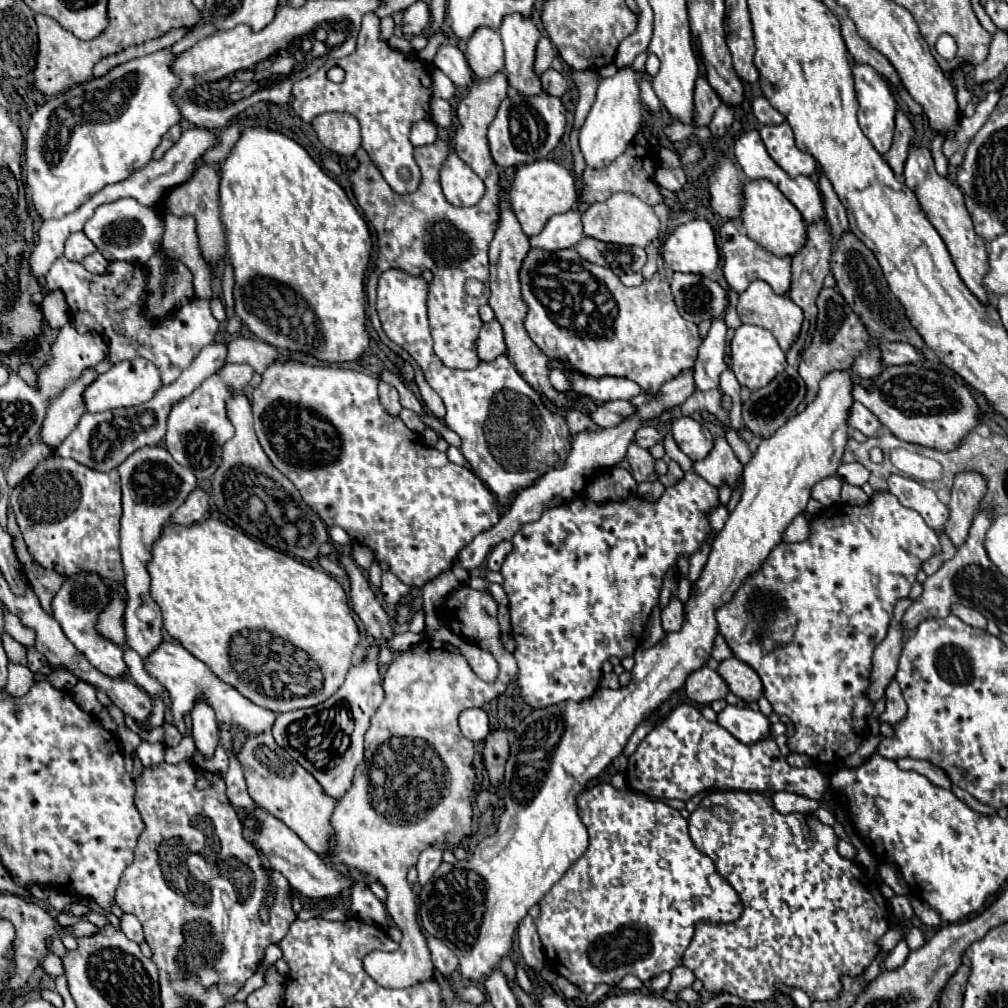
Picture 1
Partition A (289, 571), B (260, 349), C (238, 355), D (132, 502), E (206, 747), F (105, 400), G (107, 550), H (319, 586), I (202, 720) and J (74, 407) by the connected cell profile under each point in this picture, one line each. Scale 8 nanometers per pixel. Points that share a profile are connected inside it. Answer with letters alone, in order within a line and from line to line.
A H
B C
D
E I
F
G
J

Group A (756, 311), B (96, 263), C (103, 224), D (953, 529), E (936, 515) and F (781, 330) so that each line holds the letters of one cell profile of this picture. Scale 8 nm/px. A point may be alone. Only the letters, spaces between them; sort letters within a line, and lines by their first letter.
A F
B
C
D
E

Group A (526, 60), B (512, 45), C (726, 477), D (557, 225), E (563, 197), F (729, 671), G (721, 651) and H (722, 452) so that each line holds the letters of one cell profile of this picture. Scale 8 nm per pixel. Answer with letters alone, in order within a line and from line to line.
A B
C H
D
E
F
G

